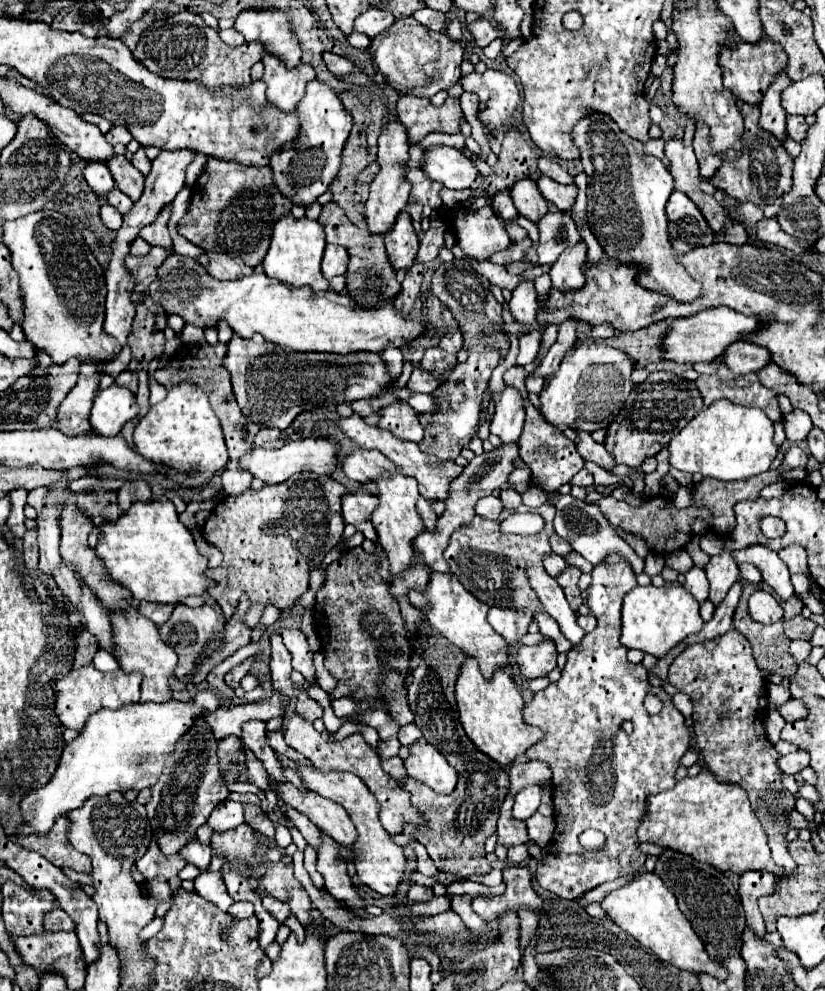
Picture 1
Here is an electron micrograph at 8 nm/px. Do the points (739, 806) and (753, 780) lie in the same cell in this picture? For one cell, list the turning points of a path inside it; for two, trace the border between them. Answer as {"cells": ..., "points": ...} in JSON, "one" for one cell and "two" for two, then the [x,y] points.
{"cells":"two","points":[[709,770],[718,782],[737,784],[747,792],[752,810],[766,829],[772,858],[778,866],[784,868],[784,872]]}

